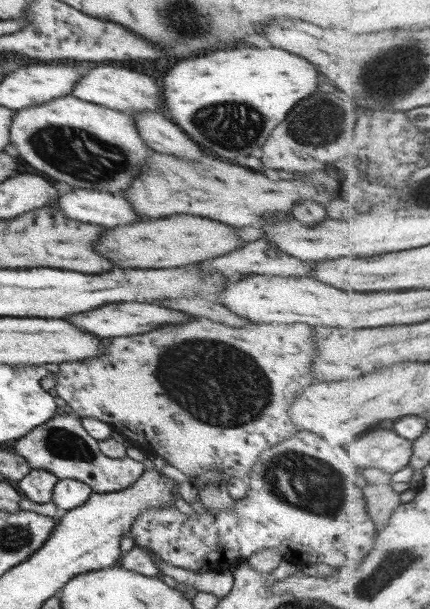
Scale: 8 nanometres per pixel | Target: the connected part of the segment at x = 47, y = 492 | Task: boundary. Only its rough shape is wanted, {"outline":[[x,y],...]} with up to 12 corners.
{"outline":[[32,469],[18,491],[34,503],[53,500],[59,480],[49,471]]}

